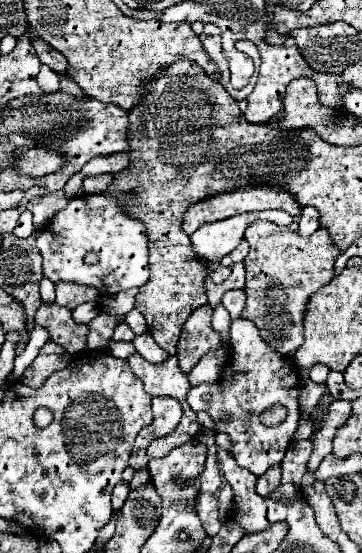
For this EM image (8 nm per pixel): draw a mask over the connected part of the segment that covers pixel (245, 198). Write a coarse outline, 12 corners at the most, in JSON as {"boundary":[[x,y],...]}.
{"boundary":[[238,189],[214,195],[184,213],[182,229],[246,211],[282,209],[300,215],[294,197],[278,189]]}

